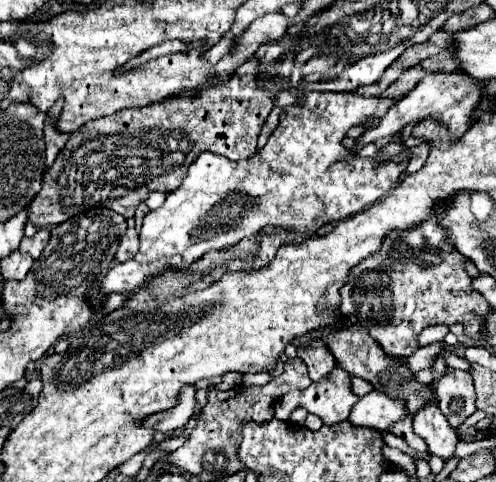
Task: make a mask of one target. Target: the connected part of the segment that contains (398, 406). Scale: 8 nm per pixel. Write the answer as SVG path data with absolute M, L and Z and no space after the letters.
M368 392L352 406L348 422L356 428L386 430L388 424L394 424L404 414L408 412L402 400L392 400L388 396L380 396L378 392Z

